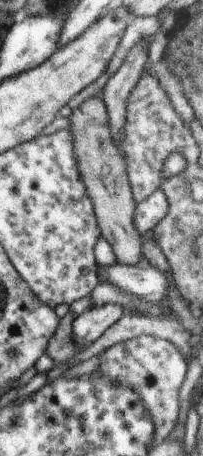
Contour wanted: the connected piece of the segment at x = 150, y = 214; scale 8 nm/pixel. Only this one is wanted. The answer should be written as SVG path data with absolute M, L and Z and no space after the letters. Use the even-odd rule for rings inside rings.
M159 190L135 206L133 222L140 237L151 236L156 224L162 221L168 208L166 194Z

